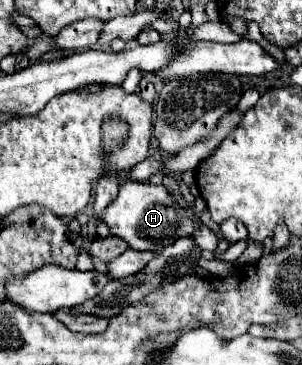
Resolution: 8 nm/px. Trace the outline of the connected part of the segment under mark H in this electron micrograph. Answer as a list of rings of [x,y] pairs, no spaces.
[[[123,182],[119,196],[101,212],[101,220],[109,226],[111,234],[125,240],[133,250],[161,252],[165,246],[173,244],[179,236],[193,236],[193,218],[169,196],[161,184],[145,182]]]

